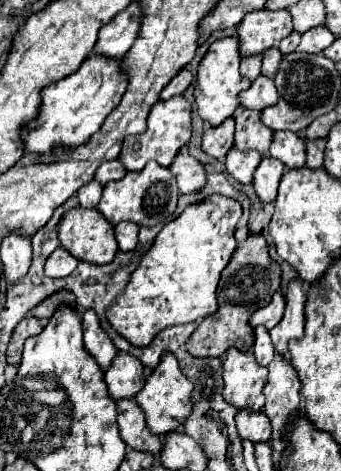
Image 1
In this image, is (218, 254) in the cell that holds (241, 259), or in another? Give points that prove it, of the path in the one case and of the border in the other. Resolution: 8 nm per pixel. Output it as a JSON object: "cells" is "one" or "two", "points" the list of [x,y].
{"cells":"two","points":[[204,318],[215,314],[218,309],[216,290],[221,273],[230,263],[232,254],[234,254],[234,250],[236,250],[239,243]]}

